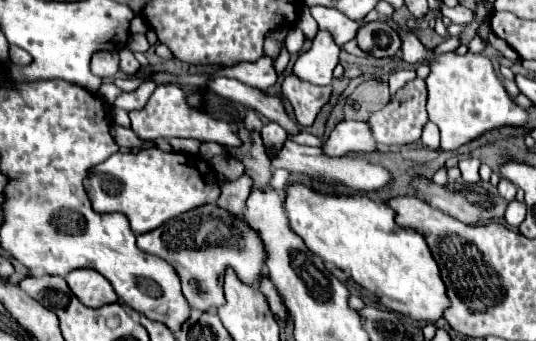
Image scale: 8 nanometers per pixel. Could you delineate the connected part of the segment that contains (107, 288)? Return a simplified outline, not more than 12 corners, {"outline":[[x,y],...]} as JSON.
{"outline":[[96,270],[66,276],[76,298],[90,308],[118,300],[112,284]]}

